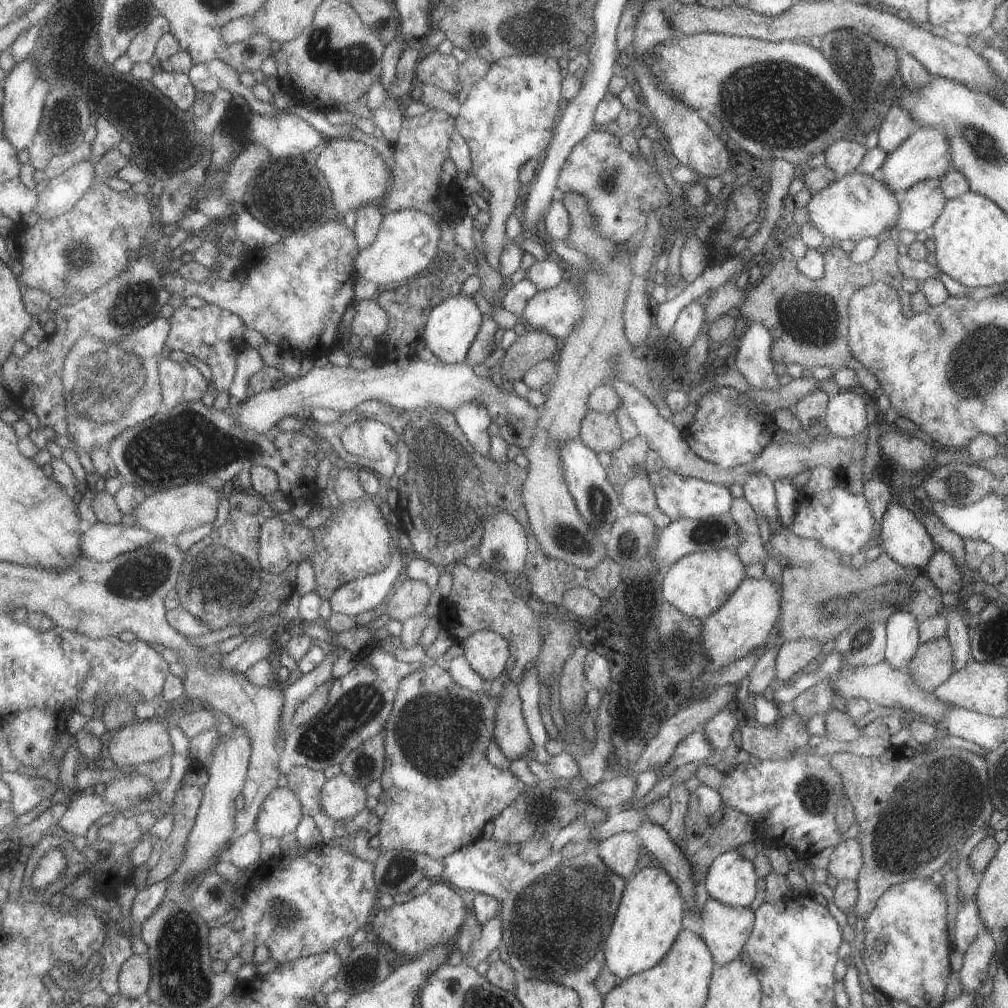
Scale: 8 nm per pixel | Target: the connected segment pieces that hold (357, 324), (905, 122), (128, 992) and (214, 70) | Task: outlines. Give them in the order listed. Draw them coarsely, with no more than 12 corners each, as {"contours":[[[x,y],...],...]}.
{"contours":[[[375,298],[359,302],[351,332],[389,332],[389,312]],[[893,106],[875,128],[877,148],[895,152],[917,132],[907,112]],[[131,956],[119,974],[121,996],[137,1000],[149,992],[153,964]],[[227,62],[195,64],[189,78],[199,94],[229,90],[247,104],[253,88],[243,86]]]}

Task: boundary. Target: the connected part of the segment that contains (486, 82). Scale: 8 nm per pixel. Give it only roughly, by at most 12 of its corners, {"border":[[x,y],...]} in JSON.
{"border":[[503,58],[457,118],[491,190],[483,234],[499,272],[521,172],[553,142],[563,72]]}

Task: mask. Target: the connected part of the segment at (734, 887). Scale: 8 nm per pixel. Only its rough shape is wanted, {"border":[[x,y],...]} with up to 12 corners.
{"border":[[735,852],[707,874],[711,900],[745,908],[755,896],[751,862]]}

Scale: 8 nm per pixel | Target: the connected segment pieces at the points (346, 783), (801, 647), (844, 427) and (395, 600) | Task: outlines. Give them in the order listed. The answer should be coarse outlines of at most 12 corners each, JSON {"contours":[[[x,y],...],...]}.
{"contours":[[[341,772],[323,786],[323,814],[341,822],[365,808],[363,782]],[[815,640],[785,642],[773,662],[787,684],[821,656]],[[857,390],[827,402],[825,428],[853,438],[865,430],[867,398]],[[403,578],[387,614],[403,624],[433,598],[427,582]]]}

